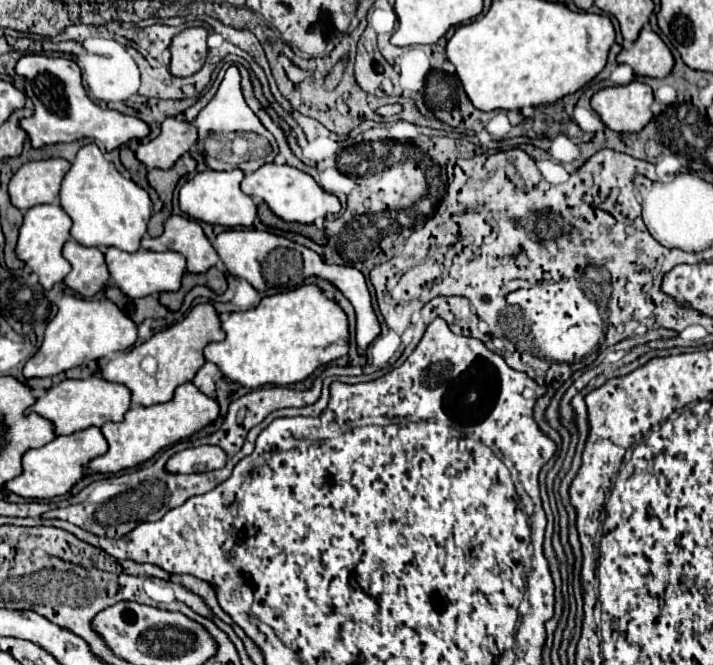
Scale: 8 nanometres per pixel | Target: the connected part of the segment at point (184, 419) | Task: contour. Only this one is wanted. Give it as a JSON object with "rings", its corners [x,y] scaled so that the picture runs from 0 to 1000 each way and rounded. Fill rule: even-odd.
{"rings":[[[259,574],[245,586],[243,602],[231,608],[215,608],[215,611],[184,611],[175,623],[173,635],[150,635],[142,650],[153,665],[153,677],[144,686],[136,686],[122,698],[125,710],[142,710],[142,713],[158,713],[167,707],[187,704],[212,686],[217,686],[223,677],[271,656],[282,644],[299,638],[307,629],[307,608],[302,598],[288,595],[271,574]]]}

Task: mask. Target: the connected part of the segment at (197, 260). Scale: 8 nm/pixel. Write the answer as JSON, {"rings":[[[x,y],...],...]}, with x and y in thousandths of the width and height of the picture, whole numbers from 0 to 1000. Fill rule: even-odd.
{"rings":[[[237,325],[231,334],[231,346],[223,358],[203,355],[198,361],[198,370],[206,376],[229,379],[229,376],[245,376],[254,379],[262,388],[262,406],[265,409],[290,409],[296,400],[307,394],[307,382],[285,352],[285,343],[279,334],[262,328],[262,325]]]}

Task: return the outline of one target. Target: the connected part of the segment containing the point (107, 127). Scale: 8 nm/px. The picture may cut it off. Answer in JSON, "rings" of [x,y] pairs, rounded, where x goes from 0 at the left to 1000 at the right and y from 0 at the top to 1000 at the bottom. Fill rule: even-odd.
{"rings":[[[38,81],[24,93],[21,105],[35,117],[35,141],[49,159],[49,171],[43,177],[29,180],[29,192],[41,202],[46,223],[130,208],[144,214],[150,226],[161,226],[187,208],[209,205],[209,189],[201,180],[136,159],[116,129],[114,102],[97,87]]]}

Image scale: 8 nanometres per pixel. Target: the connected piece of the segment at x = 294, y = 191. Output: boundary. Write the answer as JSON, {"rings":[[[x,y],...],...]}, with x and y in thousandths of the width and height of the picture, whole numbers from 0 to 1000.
{"rings":[[[372,247],[363,256],[346,262],[338,274],[338,286],[355,298],[366,298],[374,304],[374,310],[388,322],[391,328],[403,334],[422,334],[422,337],[439,337],[447,328],[456,328],[459,322],[473,322],[478,316],[478,307],[473,295],[456,289],[447,283],[447,277],[428,259],[405,250],[405,247]]]}

